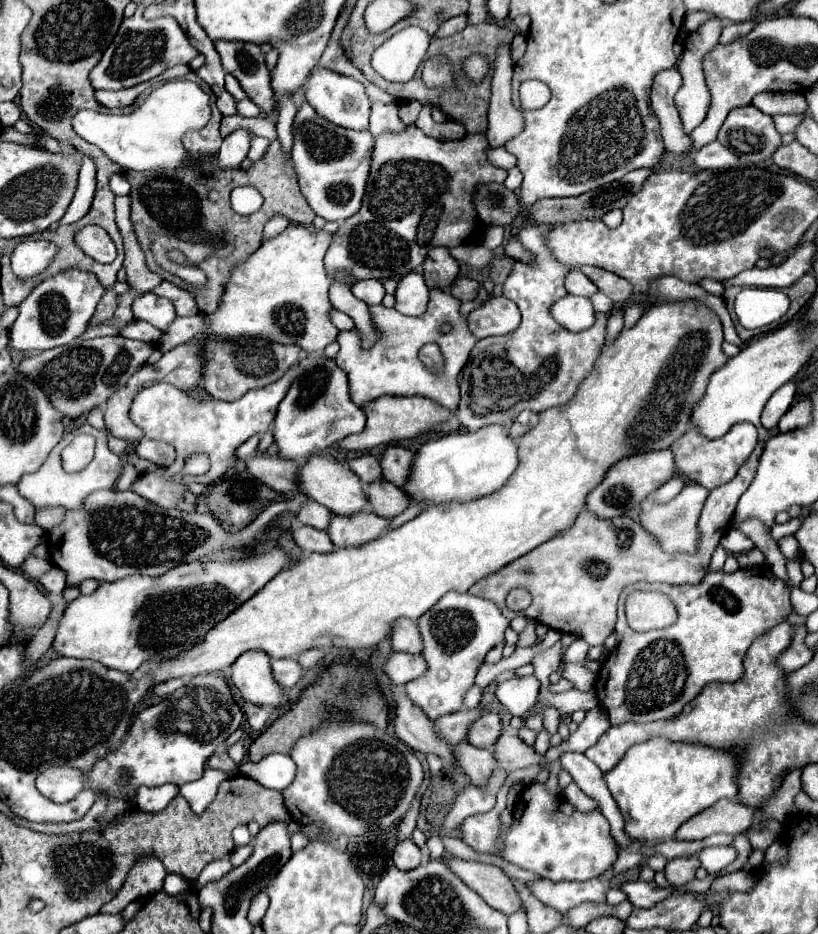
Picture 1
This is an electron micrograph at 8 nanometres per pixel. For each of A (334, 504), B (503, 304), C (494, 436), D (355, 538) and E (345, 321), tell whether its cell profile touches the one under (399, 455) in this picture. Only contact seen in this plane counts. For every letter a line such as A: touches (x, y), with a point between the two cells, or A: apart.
A: apart
B: apart
C: touches (410, 469)
D: apart
E: apart

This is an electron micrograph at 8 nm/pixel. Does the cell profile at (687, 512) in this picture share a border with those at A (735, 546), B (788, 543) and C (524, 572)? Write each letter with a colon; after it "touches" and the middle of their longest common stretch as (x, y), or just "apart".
A: apart
B: apart
C: touches (677, 552)

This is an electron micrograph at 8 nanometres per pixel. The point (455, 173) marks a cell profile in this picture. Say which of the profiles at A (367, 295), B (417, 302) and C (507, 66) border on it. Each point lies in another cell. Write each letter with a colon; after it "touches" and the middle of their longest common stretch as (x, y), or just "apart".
A: touches (370, 278)
B: touches (409, 271)
C: touches (487, 139)

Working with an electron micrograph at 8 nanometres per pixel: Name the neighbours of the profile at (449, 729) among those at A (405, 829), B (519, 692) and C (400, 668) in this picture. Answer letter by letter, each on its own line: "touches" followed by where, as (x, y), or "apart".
A: apart
B: apart
C: apart

